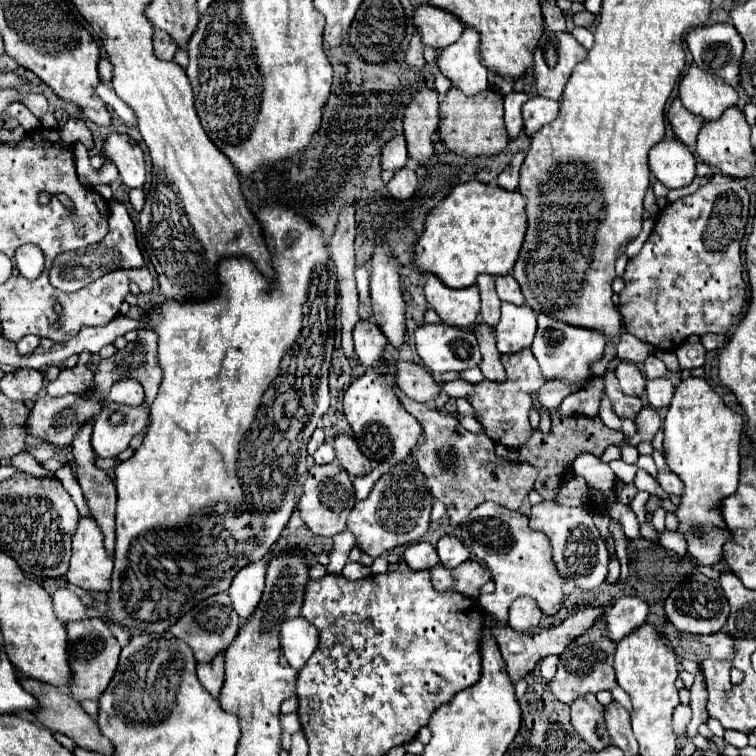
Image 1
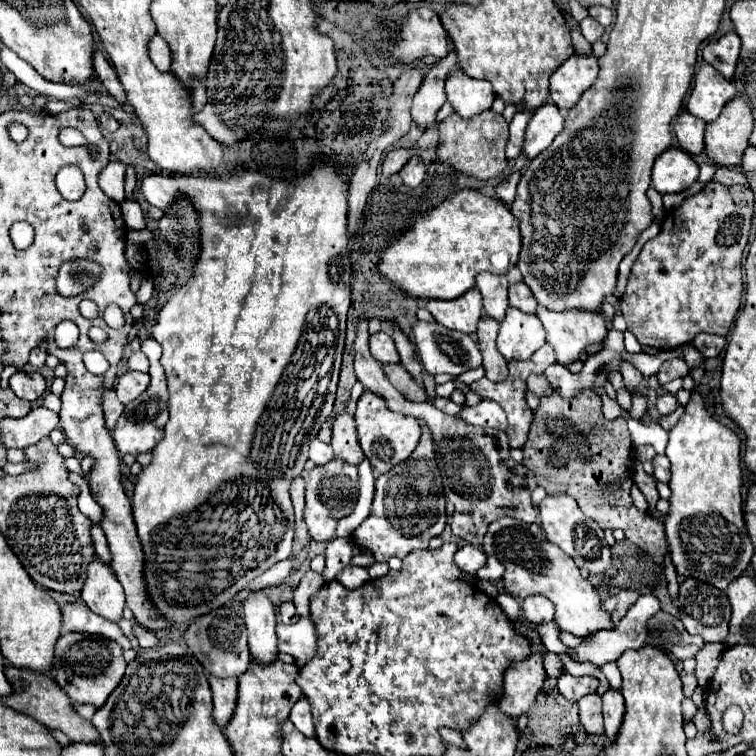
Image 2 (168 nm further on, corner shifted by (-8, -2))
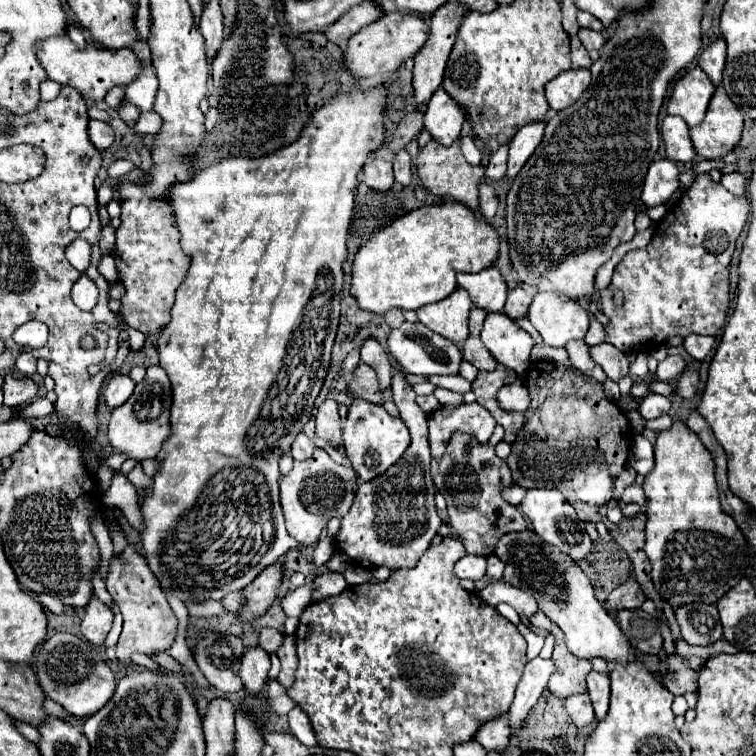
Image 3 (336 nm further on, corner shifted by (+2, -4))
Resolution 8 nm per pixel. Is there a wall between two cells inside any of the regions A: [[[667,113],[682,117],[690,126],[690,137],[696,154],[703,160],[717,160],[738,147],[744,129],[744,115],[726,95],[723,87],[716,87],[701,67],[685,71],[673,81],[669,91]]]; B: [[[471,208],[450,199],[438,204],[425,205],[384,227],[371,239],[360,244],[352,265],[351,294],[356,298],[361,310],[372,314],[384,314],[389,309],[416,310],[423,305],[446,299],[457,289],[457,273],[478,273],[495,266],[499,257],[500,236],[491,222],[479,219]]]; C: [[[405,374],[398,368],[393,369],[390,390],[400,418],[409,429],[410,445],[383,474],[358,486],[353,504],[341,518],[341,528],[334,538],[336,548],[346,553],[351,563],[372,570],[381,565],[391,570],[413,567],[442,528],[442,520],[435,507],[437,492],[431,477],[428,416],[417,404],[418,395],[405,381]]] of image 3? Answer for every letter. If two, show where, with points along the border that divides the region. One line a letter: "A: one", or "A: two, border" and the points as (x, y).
A: two, border (717, 87), (708, 102), (704, 117), (697, 124), (690, 126)
B: one
C: one

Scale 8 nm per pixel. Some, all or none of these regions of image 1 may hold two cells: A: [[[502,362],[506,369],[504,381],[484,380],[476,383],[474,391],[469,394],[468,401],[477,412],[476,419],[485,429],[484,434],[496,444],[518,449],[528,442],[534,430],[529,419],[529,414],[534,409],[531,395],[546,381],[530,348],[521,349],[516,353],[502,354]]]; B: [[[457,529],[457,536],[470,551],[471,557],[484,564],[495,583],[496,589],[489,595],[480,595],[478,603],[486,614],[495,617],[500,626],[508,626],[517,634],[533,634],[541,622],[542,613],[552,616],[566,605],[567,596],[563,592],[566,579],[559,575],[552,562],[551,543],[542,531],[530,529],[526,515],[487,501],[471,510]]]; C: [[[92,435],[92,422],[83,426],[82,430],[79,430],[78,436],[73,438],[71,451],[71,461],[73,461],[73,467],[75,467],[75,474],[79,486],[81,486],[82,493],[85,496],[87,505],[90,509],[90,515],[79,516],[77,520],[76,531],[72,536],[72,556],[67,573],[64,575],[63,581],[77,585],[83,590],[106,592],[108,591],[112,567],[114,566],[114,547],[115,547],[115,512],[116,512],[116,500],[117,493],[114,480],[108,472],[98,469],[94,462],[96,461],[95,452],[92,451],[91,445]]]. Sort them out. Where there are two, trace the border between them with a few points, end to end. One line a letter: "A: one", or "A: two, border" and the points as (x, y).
A: one
B: two, border (542, 612), (538, 604), (531, 597), (521, 595), (508, 607), (508, 625)
C: two, border (91, 513), (101, 528), (104, 546), (112, 553)

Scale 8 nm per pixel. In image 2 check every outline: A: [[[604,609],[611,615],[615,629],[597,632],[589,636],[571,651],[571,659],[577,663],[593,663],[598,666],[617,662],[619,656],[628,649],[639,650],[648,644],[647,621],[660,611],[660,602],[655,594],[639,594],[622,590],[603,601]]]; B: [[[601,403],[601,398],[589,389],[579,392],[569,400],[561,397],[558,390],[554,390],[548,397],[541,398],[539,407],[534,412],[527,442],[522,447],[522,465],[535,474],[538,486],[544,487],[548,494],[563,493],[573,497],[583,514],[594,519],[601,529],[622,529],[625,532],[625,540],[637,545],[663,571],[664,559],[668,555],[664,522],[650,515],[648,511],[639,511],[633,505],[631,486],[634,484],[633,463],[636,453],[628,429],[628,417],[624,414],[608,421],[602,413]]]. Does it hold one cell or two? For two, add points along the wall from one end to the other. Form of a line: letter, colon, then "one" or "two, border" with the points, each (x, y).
A: two, border (640, 594), (627, 610), (616, 625)
B: one

